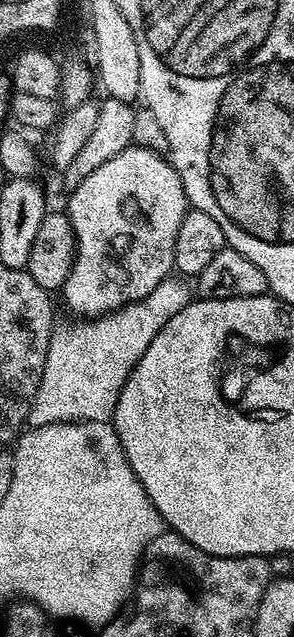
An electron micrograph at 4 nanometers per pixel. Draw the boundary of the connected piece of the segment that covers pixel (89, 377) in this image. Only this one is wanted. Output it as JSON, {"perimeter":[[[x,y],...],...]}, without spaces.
{"perimeter":[[[169,276],[161,284],[157,284],[157,288],[149,292],[149,296],[136,302],[128,302],[119,310],[102,316],[91,316],[86,320],[75,320],[77,322],[72,326],[60,325],[51,335],[45,368],[41,372],[35,398],[31,401],[26,425],[33,427],[58,422],[111,422],[115,416],[117,400],[121,396],[121,388],[125,388],[133,368],[141,360],[145,348],[149,348],[153,336],[157,336],[157,332],[161,332],[161,328],[165,328],[165,324],[169,324],[169,320],[192,301],[192,287],[190,290],[182,281],[186,282],[182,277]]]}

